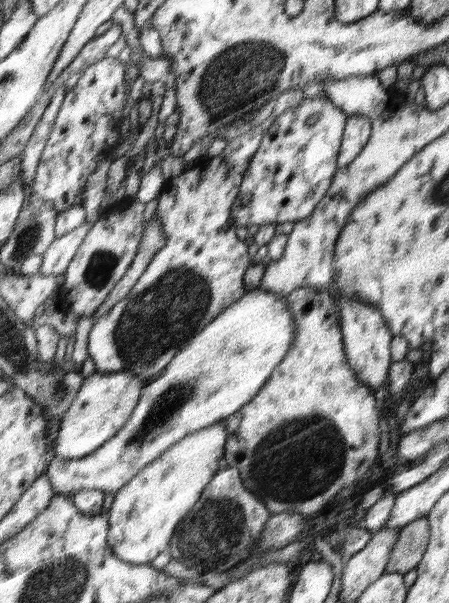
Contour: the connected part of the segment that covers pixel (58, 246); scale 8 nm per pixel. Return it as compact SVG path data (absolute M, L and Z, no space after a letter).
M85 221L65 235L55 237L43 253L43 260L38 274L50 276L64 274L90 228L91 223Z

